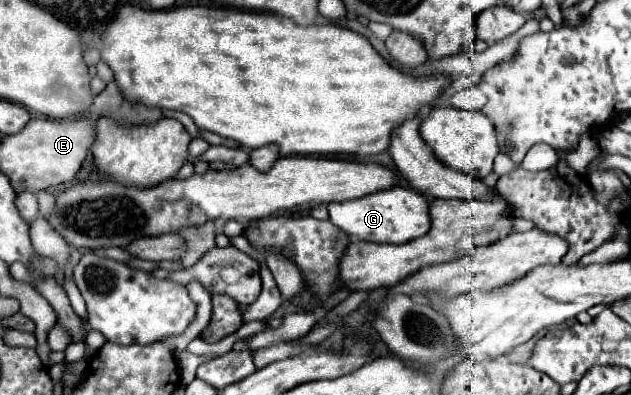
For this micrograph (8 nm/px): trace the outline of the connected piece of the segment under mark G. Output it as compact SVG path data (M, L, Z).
M393 186L389 190L379 190L375 194L367 194L355 200L333 202L329 204L329 220L347 232L351 238L379 242L379 244L403 244L413 238L423 236L431 226L429 202L423 194L413 188Z

